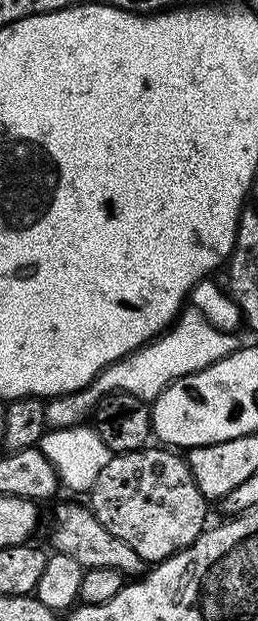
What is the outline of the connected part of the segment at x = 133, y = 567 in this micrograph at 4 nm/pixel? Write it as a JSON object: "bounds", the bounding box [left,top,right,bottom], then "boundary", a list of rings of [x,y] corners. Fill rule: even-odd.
{"bounds":[49,501,146,579],"boundary":[[[69,501],[54,511],[53,530],[49,533],[49,541],[54,545],[52,548],[63,555],[71,555],[71,559],[75,559],[84,570],[111,567],[111,571],[119,571],[127,579],[140,578],[146,572],[146,561],[130,545],[123,543],[123,539],[111,535],[111,531],[95,519],[92,509],[81,505]]]}

